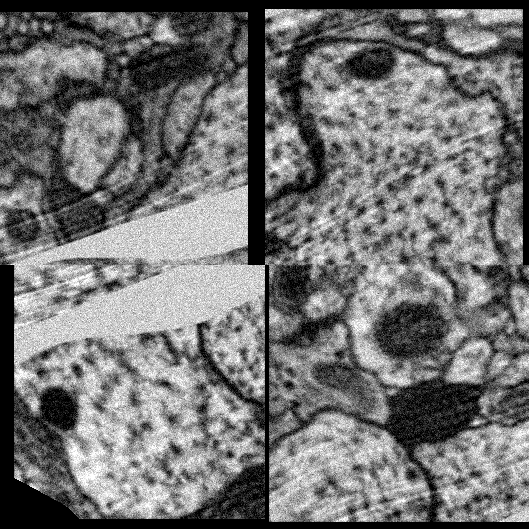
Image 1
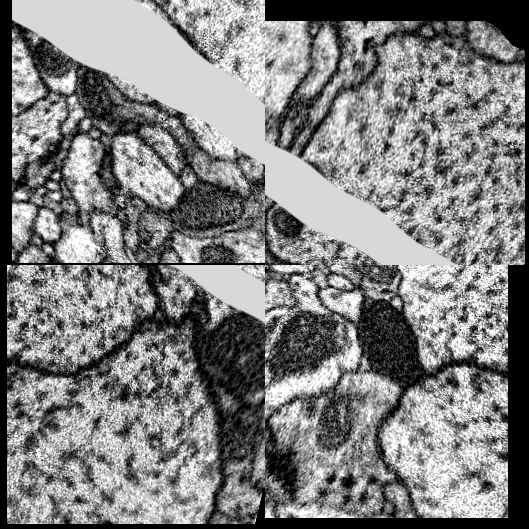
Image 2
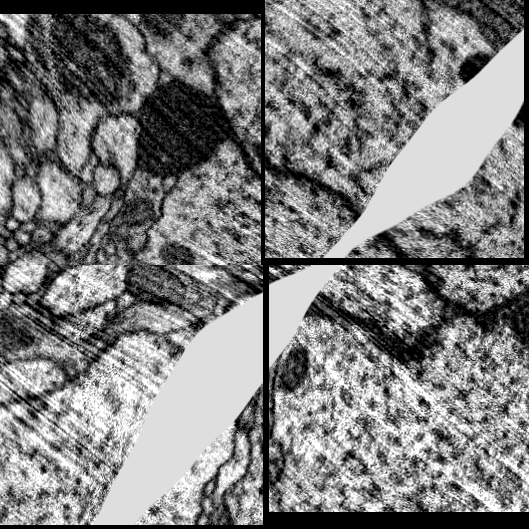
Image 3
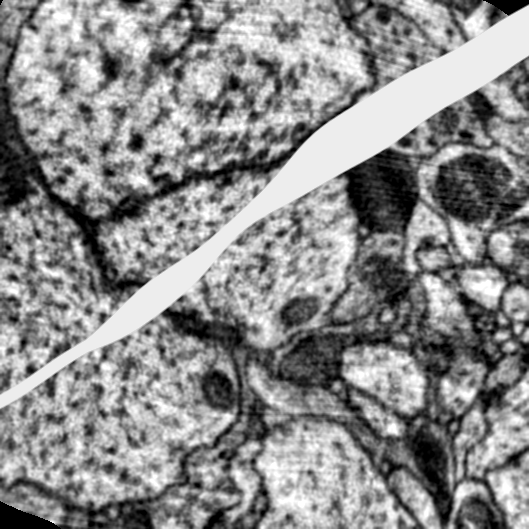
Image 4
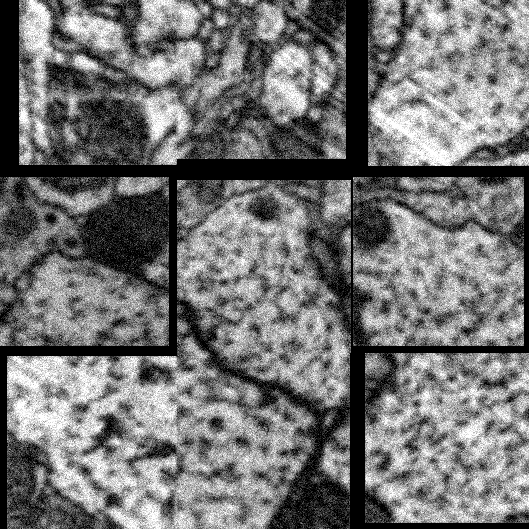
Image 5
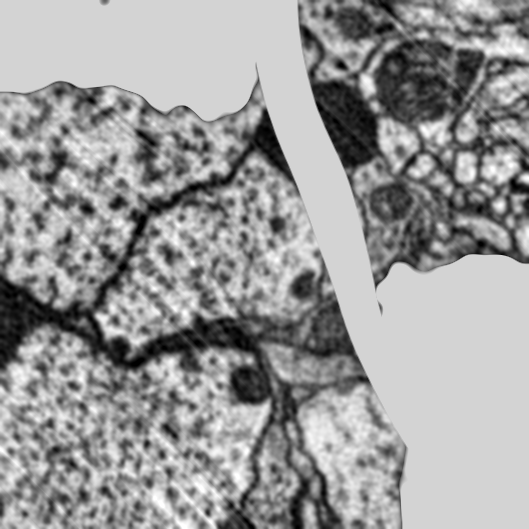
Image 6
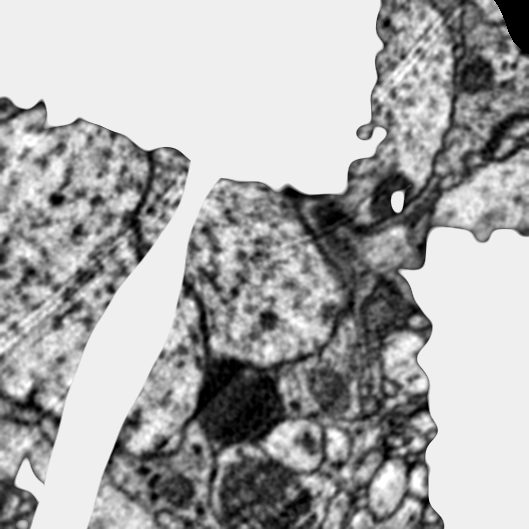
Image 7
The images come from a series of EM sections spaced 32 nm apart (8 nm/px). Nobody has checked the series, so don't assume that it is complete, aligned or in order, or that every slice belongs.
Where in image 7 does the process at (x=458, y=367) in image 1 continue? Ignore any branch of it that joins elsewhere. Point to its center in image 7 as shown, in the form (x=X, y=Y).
(x=300, y=447)

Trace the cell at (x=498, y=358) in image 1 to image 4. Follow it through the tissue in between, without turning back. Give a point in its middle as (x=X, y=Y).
(x=434, y=260)

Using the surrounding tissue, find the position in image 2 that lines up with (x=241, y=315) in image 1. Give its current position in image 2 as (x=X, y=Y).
(x=494, y=323)

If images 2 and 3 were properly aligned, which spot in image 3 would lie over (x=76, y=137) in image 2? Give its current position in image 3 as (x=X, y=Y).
(x=4, y=286)

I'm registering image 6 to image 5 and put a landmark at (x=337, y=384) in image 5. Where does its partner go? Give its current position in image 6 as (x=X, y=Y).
(x=122, y=325)

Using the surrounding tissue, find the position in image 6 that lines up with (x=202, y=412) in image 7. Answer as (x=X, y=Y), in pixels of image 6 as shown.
(x=320, y=92)

